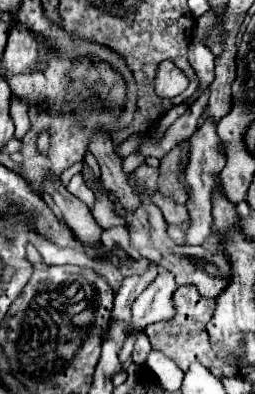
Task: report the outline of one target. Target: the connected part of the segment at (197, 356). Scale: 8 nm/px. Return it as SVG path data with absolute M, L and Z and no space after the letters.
M179 286L177 294L173 296L173 306L175 306L175 318L173 320L167 320L167 322L161 322L161 324L151 324L151 326L145 328L145 334L149 336L153 348L167 354L171 360L175 360L181 370L187 370L191 362L201 362L217 378L237 376L237 366L231 366L231 362L221 360L219 356L215 356L215 352L211 348L211 342L209 342L209 334L205 330L205 326L207 326L207 322L211 320L211 314L213 314L215 300L213 298L203 298L195 290L195 286Z

